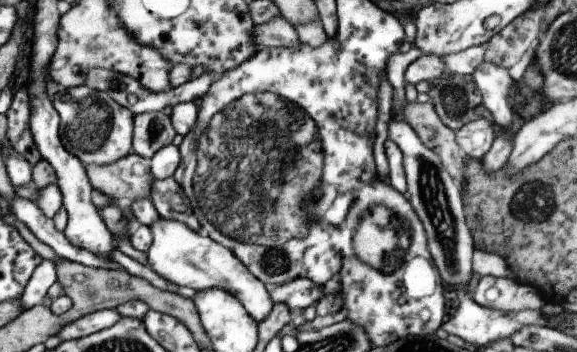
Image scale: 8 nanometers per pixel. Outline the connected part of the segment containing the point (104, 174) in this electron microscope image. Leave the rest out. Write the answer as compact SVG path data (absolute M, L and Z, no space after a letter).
M130 153L119 158L112 164L96 166L90 164L85 167L85 173L92 188L95 188L107 197L118 202L134 202L138 198L149 198L150 184L152 184L151 172L148 170L149 159Z

